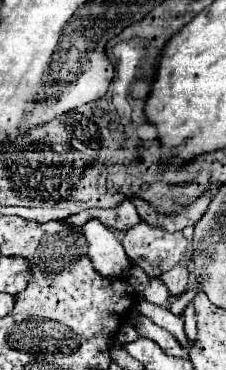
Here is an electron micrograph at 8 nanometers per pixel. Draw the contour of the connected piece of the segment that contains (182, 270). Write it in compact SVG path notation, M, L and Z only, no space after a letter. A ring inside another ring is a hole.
M187 250L185 262L173 266L169 272L163 272L161 278L167 284L171 296L179 296L187 288L187 284L189 284L189 266L187 264L191 264L191 262L193 262L193 254L191 254L191 250Z

